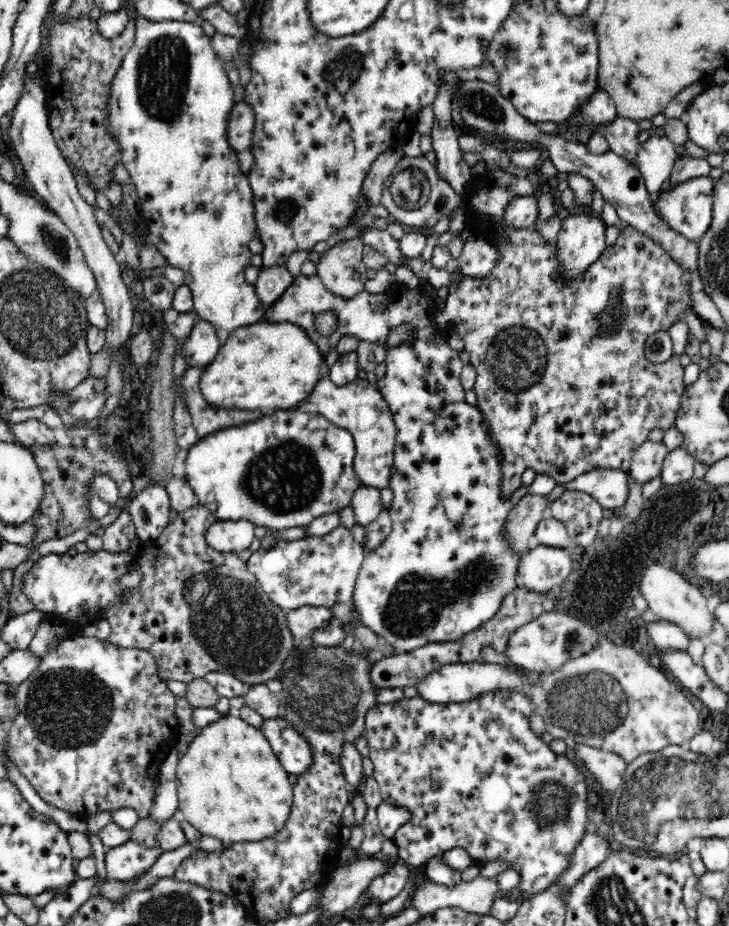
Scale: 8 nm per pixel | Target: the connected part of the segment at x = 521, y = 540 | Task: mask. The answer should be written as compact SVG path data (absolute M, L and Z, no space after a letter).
M528 494L508 514L504 537L516 551L526 553L529 550L527 540L535 534L536 528L544 518L544 512L550 505L551 501L546 495Z

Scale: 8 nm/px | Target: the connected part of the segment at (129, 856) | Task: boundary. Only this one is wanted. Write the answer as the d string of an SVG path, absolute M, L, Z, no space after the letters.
M130 839L105 851L106 875L110 880L128 882L149 870L162 852L157 846L146 848Z

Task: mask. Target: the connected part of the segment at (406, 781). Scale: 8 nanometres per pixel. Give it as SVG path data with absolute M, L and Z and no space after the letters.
M515 692L482 694L476 700L460 704L454 702L448 704L433 703L421 696L404 697L400 702L392 704L378 703L368 712L365 738L368 740L369 758L374 766L372 776L378 782L381 797L384 802L397 807L406 807L412 813L412 820L408 824L404 824L393 838L397 846L398 861L406 865L410 864L412 867L419 867L423 866L428 858L432 858L436 854L444 854L446 851L458 847L466 849L472 860L479 865L499 856L512 862L510 871L516 870L522 873L522 881L518 886L525 896L533 895L549 887L556 878L560 877L562 872L566 872L576 845L590 828L590 823L586 819L586 784L582 775L578 773L577 764L574 764L573 760L566 759L564 754L554 754L547 744L542 743L542 738L536 737L530 731L528 717L532 714L533 708L527 696L515 694Z

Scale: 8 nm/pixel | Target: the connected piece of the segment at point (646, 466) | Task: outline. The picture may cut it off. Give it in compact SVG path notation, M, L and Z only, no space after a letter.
M646 440L643 442L634 453L631 460L631 465L628 470L628 474L632 475L636 481L644 484L647 480L650 480L654 475L658 476L661 474L661 468L663 465L663 460L668 454L668 448L664 446L662 442L653 442Z

